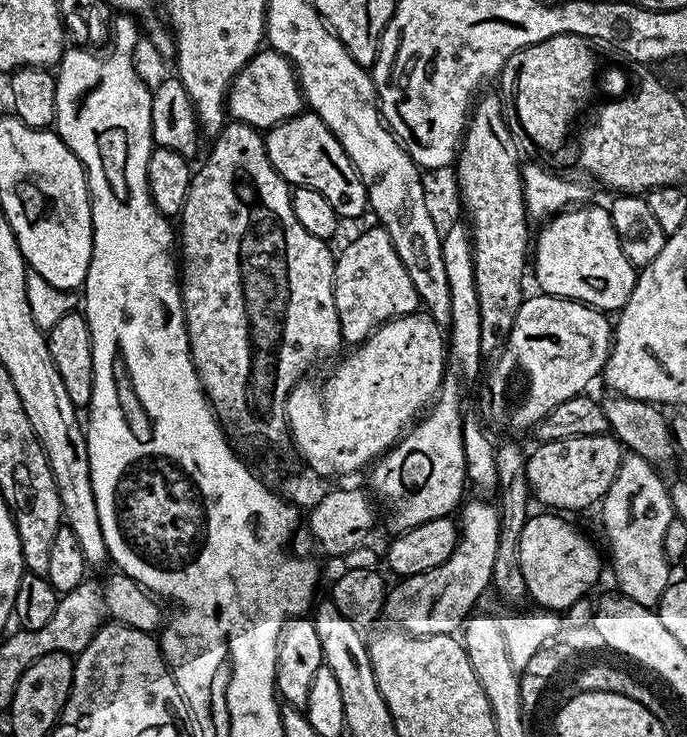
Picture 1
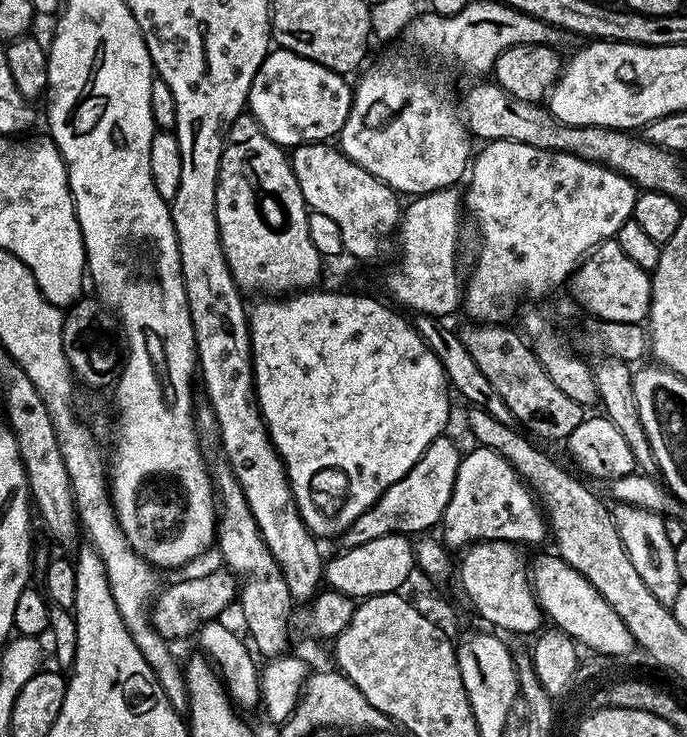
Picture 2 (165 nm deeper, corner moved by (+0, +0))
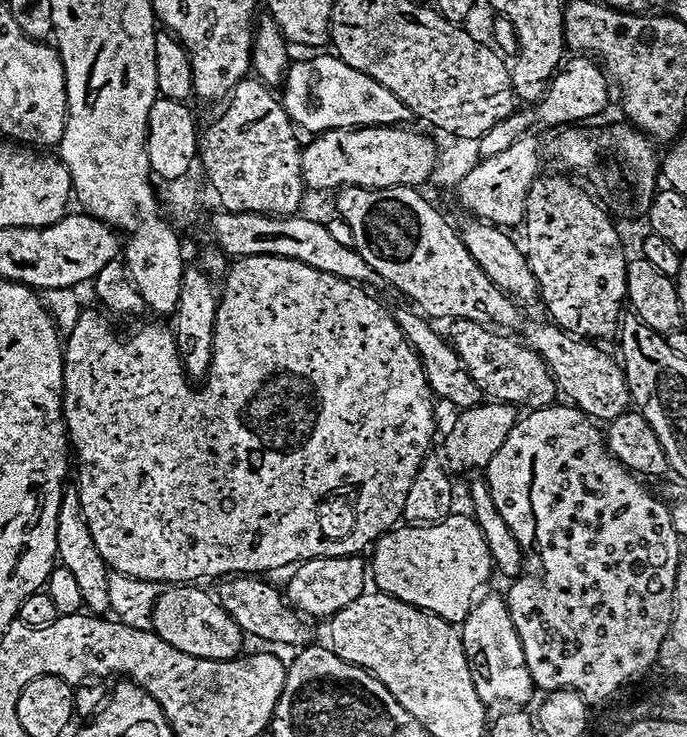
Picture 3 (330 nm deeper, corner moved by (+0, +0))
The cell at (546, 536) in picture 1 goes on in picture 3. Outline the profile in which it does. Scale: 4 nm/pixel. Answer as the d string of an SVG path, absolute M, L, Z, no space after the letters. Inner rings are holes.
M457 514L448 515L445 520L439 520L437 524L430 524L427 526L397 526L384 533L379 540L376 541L372 552L372 564L370 560L370 580L372 580L377 589L386 593L388 596L396 596L402 602L413 604L415 608L421 608L424 612L433 612L435 616L440 616L449 624L456 626L459 625L468 616L468 611L471 610L474 601L477 599L480 587L488 580L488 575L493 575L494 565L492 562L492 555L487 548L486 538L483 536L483 530L479 528L471 515L456 516Z

